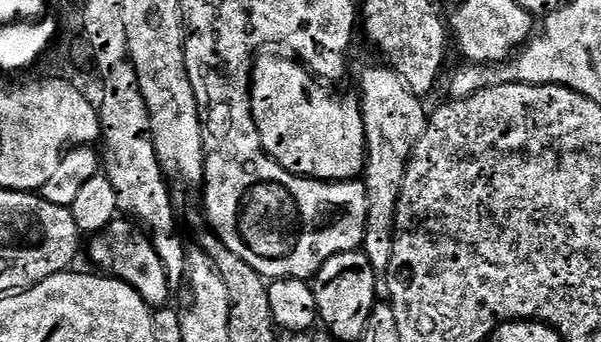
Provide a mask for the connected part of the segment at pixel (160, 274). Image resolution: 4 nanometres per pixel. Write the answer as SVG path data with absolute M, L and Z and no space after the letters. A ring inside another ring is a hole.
M128 218L114 219L104 231L90 238L93 240L89 243L89 255L102 267L98 267L102 272L108 273L114 279L122 279L127 285L134 287L148 307L164 308L170 302L168 299L171 279L166 274L160 257L156 255L150 236L144 230L136 231L132 225L134 226Z

